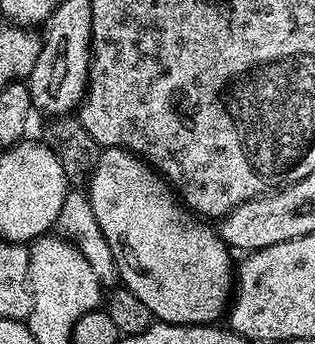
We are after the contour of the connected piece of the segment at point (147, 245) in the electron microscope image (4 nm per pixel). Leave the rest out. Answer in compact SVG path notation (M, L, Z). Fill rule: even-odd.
M122 146L103 147L96 155L96 166L92 170L92 177L86 183L86 193L90 204L94 208L98 228L102 228L102 232L106 236L106 244L110 244L110 252L114 256L119 281L130 292L134 292L134 296L138 296L138 300L142 300L142 304L146 304L146 308L150 308L153 319L172 322L176 326L203 326L215 323L217 321L216 317L220 313L221 317L229 309L230 299L234 294L234 262L232 266L231 256L233 257L233 255L230 253L229 246L221 240L219 233L213 227L211 230L210 227L203 226L203 224L208 224L201 221L193 211L184 205L183 201L174 193L173 187L159 173L154 172L143 158L133 154L131 150L124 149Z

